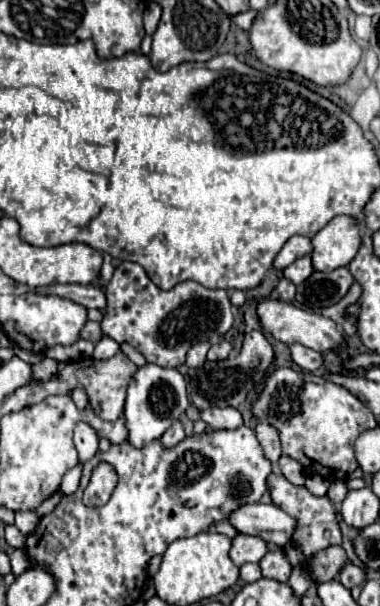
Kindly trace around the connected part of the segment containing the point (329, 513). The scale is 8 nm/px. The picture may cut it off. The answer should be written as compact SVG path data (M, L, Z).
M281 473L269 475L267 489L271 493L273 505L281 507L287 515L291 515L297 521L297 529L293 531L291 541L293 541L293 545L297 545L301 549L307 563L313 559L313 555L317 551L327 549L331 545L341 545L341 529L339 529L339 523L337 523L337 511L335 511L335 505L331 503L331 499L327 495L317 497L317 495L309 493L307 487L289 483Z

